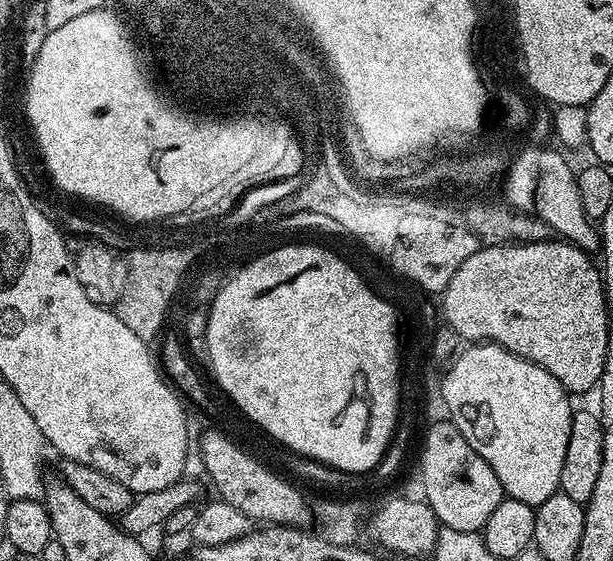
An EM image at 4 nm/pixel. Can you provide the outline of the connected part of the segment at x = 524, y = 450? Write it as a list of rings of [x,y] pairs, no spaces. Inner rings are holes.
[[[473,343],[462,348],[446,368],[441,397],[449,408],[448,420],[453,422],[463,439],[467,439],[473,450],[489,464],[491,471],[495,471],[502,490],[512,500],[536,507],[560,490],[563,459],[567,455],[574,410],[569,409],[570,398],[566,390],[548,371],[524,357],[508,353],[499,345]]]

